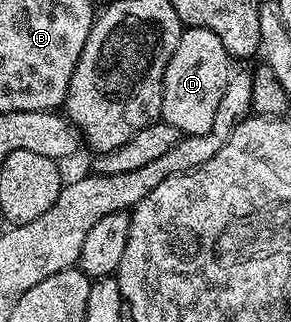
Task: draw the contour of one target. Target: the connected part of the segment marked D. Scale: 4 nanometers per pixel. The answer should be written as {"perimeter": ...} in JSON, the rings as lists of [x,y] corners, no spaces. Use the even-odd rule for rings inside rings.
{"perimeter":[[[195,26],[183,29],[176,52],[172,52],[164,72],[161,121],[172,124],[172,128],[176,128],[182,136],[207,134],[216,120],[220,96],[224,96],[226,82],[230,79],[230,65],[230,53],[216,32]]]}

